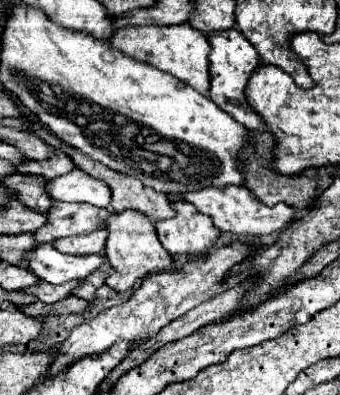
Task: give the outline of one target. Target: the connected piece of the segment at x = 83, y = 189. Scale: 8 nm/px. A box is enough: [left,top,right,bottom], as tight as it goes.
[46,170,110,208]

